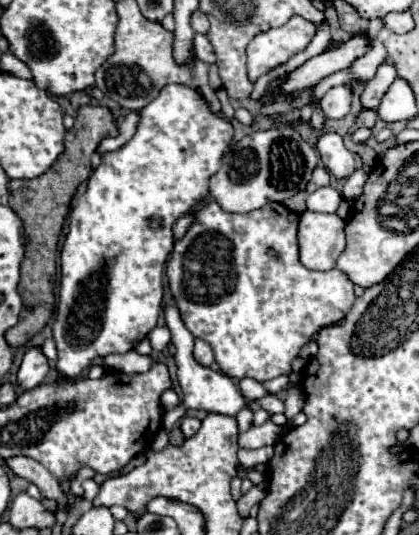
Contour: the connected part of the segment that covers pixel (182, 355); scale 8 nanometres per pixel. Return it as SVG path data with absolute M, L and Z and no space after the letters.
M167 305L163 309L165 313L165 323L171 331L171 343L175 345L175 365L177 365L177 379L179 385L183 389L183 405L179 405L175 409L163 414L163 421L167 429L171 429L179 419L185 417L187 409L205 409L209 413L221 413L221 415L237 415L239 409L245 407L245 399L241 395L241 391L235 387L233 379L227 377L225 373L217 373L205 365L199 365L193 357L193 345L195 345L195 337L189 333L189 329L185 327L181 313L177 309L177 305Z

